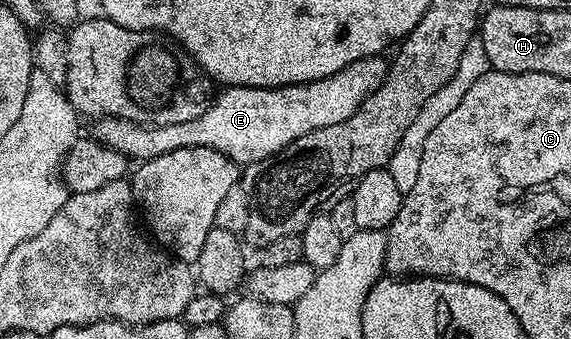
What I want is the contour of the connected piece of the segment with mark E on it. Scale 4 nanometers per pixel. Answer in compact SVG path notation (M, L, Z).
M378 55L359 59L355 63L347 63L343 71L335 71L335 75L327 75L327 79L315 79L298 85L284 85L274 89L252 89L249 85L231 85L222 88L213 98L213 103L203 111L197 119L187 119L185 123L170 125L137 125L134 121L118 117L103 117L92 122L92 140L101 145L119 151L124 157L134 162L150 161L159 155L167 155L176 149L187 147L211 147L231 160L238 166L256 166L268 157L275 157L284 151L295 139L303 139L311 131L319 131L323 127L331 127L331 123L343 123L343 119L351 119L361 104L385 82L389 73L390 62L384 61L384 56Z

